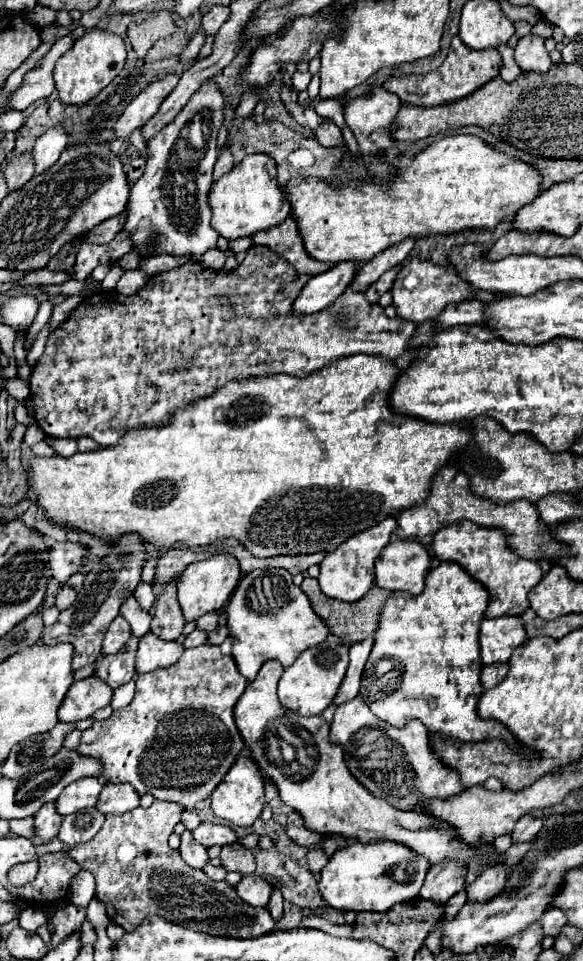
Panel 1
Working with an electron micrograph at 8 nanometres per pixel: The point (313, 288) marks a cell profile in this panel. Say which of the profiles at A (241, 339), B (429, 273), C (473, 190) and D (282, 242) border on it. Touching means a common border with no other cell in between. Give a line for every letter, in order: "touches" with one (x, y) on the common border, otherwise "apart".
A: touches (310, 313)
B: apart
C: touches (347, 260)
D: touches (321, 273)

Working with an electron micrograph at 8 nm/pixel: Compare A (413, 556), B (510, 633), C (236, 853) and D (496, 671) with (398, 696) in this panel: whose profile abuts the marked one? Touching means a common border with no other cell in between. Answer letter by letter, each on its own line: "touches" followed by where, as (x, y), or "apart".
A: touches (424, 585)
B: touches (478, 642)
C: apart
D: touches (480, 678)

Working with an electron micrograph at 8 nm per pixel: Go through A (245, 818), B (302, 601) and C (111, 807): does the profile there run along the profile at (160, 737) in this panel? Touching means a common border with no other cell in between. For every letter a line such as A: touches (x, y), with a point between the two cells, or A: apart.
A: touches (224, 776)
B: touches (238, 668)
C: touches (125, 782)

